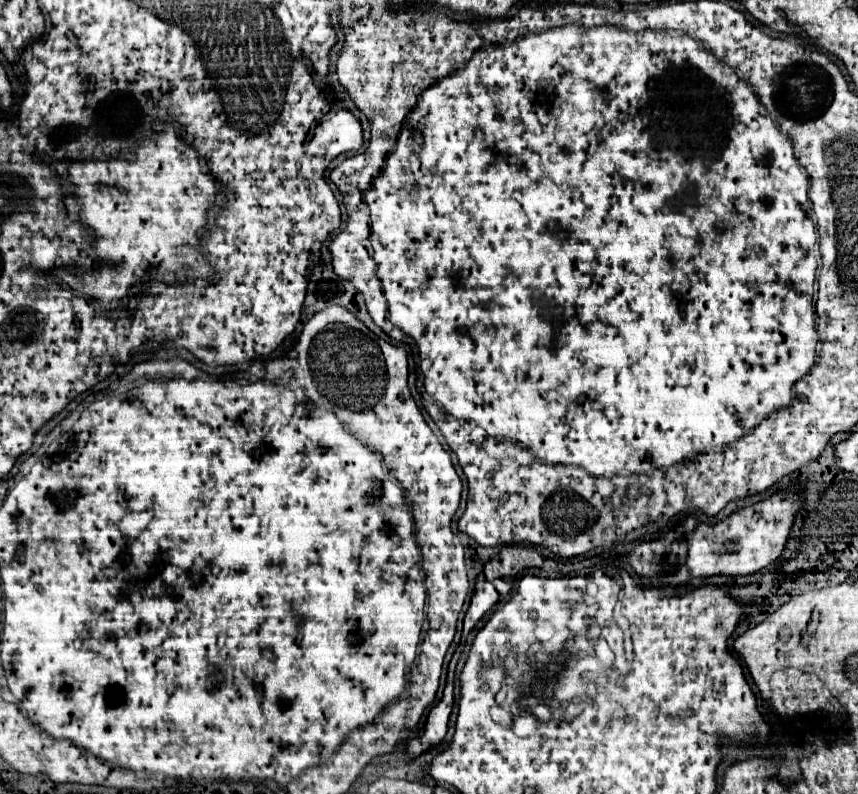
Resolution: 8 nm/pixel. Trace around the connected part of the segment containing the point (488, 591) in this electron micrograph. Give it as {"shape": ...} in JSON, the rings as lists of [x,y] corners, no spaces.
{"shape":[[[480,574],[478,580],[476,580],[476,592],[472,596],[472,602],[470,602],[470,608],[466,612],[466,618],[464,618],[464,636],[470,634],[470,630],[478,624],[478,620],[496,606],[496,602],[500,600],[496,588]]]}

